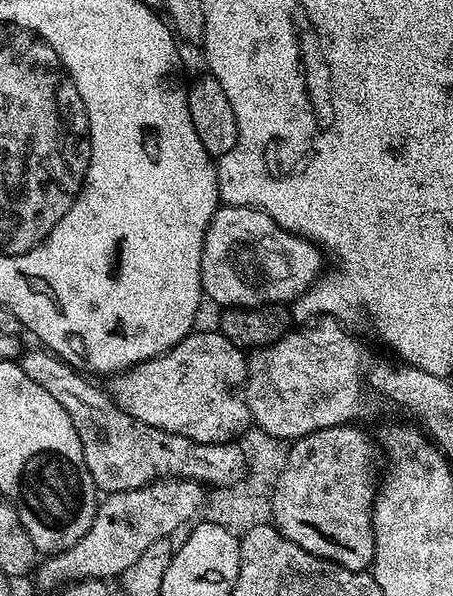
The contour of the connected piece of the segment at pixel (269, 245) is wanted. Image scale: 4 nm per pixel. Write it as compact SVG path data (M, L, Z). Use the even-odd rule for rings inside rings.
M218 206L205 234L201 254L201 289L218 303L218 308L289 305L318 282L323 251L314 240L283 229L265 211L256 207Z

